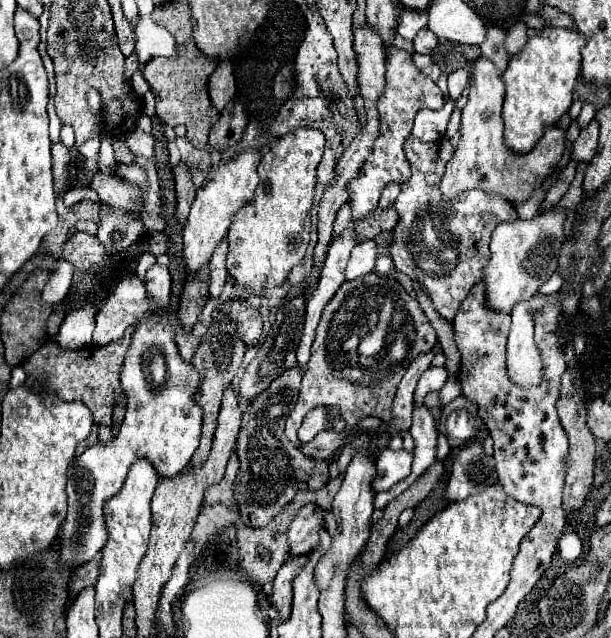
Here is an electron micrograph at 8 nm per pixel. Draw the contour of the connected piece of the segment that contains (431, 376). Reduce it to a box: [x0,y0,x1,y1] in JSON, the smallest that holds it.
[414,366,448,402]

